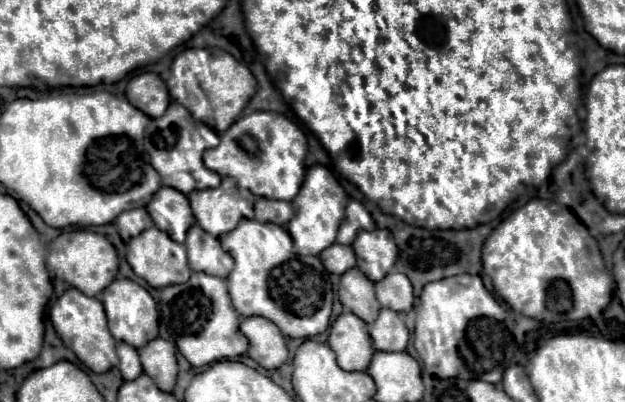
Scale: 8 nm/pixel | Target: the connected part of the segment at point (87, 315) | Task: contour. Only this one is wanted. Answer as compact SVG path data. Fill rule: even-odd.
M68 288L52 306L50 306L50 320L62 338L64 346L68 346L78 360L94 370L94 372L108 372L110 368L118 366L116 356L116 340L112 338L106 318L104 318L104 306L96 298L88 298L76 288Z

